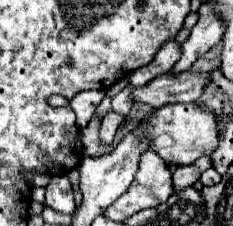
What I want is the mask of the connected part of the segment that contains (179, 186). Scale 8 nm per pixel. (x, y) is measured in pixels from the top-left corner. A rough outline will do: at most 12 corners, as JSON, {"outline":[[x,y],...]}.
{"outline":[[204,156],[190,166],[178,166],[172,174],[174,192],[194,186],[208,170]]}

